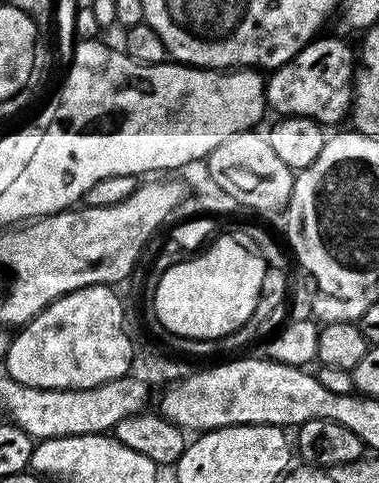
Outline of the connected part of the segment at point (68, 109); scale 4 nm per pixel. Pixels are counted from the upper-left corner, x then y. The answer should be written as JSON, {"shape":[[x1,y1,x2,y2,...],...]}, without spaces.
{"shape":[[99,39,78,42,67,77,61,81,67,93,63,93,59,117,47,129,35,161,19,177,19,209,27,219,49,217,78,206,86,198,89,187,101,183,101,179,117,175,135,177,139,173,151,175,154,169,179,169,190,161,202,162,229,135,254,130,263,112,268,112,265,77,254,68,220,71,196,69,194,65,182,63,142,65,118,48,110,49,101,42]]}

